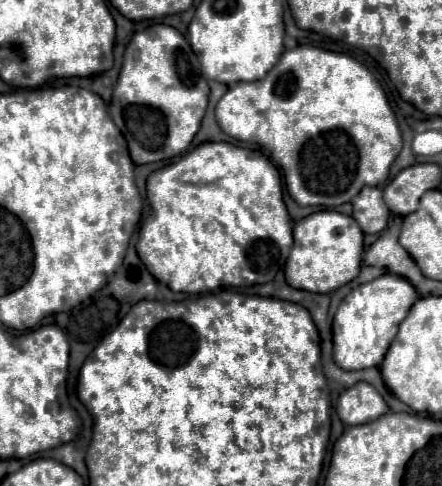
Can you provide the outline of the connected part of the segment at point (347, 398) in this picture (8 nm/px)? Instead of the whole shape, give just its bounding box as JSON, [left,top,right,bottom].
[337,382,389,426]

